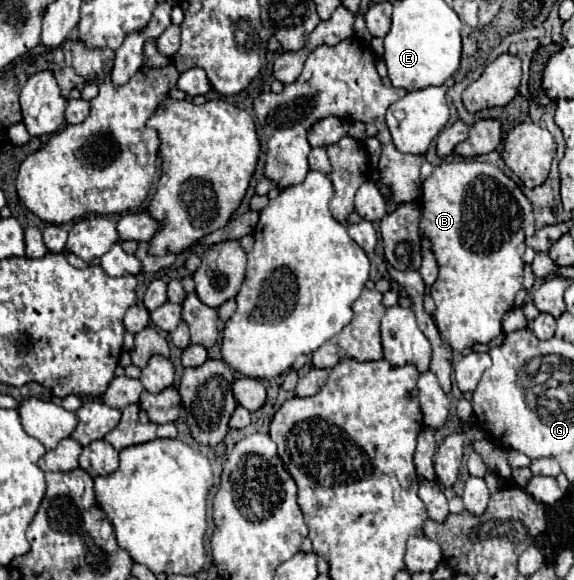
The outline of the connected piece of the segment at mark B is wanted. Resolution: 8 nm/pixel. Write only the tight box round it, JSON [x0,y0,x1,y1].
[419,160,535,350]

